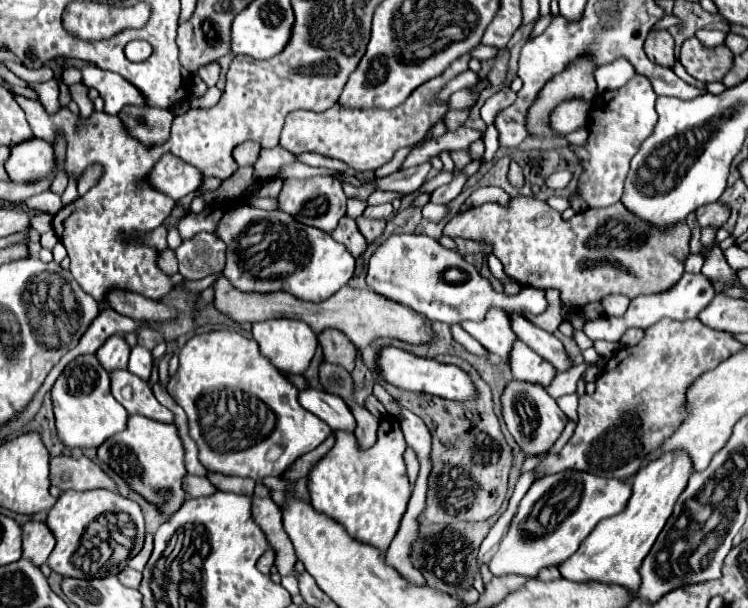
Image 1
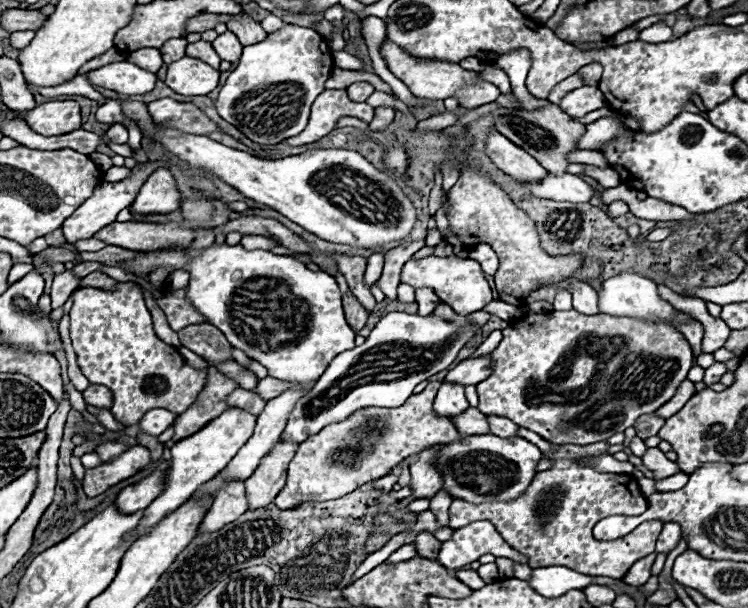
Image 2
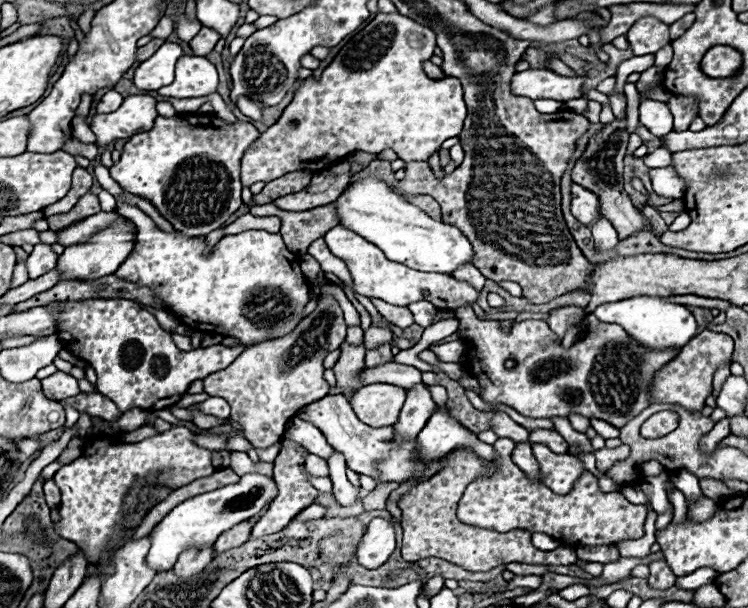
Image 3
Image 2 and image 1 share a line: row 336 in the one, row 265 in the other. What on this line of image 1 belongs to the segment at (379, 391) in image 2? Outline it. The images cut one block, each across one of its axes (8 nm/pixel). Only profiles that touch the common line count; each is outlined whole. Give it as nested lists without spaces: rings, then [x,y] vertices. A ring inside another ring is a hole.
[[[392,234],[386,238],[368,260],[366,284],[372,292],[400,302],[432,322],[438,320],[446,324],[484,320],[488,304],[496,304],[506,312],[522,312],[524,308],[532,314],[542,314],[548,308],[546,296],[534,288],[522,288],[518,296],[494,292],[490,282],[482,278],[472,264],[426,234]]]

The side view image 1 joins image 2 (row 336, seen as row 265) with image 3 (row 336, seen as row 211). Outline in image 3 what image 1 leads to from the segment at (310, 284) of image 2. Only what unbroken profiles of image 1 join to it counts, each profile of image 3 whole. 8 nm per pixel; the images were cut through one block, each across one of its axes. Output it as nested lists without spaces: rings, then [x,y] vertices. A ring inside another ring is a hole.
[[[96,164],[94,176],[104,190],[116,196],[118,212],[130,218],[138,228],[136,248],[116,270],[116,276],[154,288],[160,302],[184,316],[186,326],[200,326],[200,332],[218,332],[222,336],[234,336],[242,344],[250,344],[272,334],[296,308],[298,314],[304,310],[308,302],[308,280],[300,272],[300,258],[284,246],[282,234],[246,230],[224,236],[214,248],[208,248],[200,238],[172,240],[172,234],[162,232],[142,210],[122,204],[120,186],[110,178],[106,166]]]

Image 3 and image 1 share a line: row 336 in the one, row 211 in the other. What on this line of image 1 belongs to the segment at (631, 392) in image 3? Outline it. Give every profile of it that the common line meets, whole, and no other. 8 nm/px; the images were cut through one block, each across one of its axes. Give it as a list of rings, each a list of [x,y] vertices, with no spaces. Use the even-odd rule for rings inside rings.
[[[534,196],[510,198],[506,206],[486,202],[456,214],[444,228],[450,238],[466,238],[492,246],[492,254],[502,262],[504,272],[522,286],[532,286],[542,292],[556,288],[560,298],[572,308],[582,308],[590,302],[600,302],[608,294],[624,294],[636,298],[642,294],[658,294],[672,288],[684,274],[684,260],[690,254],[690,228],[686,224],[674,224],[670,228],[658,228],[638,216],[634,216],[622,202],[606,208],[588,208],[564,220],[560,212],[552,210],[546,202]]]

